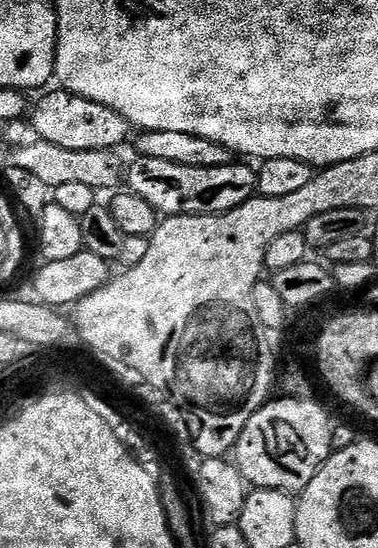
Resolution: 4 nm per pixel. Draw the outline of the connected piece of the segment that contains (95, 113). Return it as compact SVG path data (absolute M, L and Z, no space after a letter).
M54 90L39 101L34 101L29 112L31 128L38 139L49 142L53 146L61 146L61 150L119 150L133 132L133 125L117 110L105 106L101 102L93 102L89 98L81 98L72 92Z

